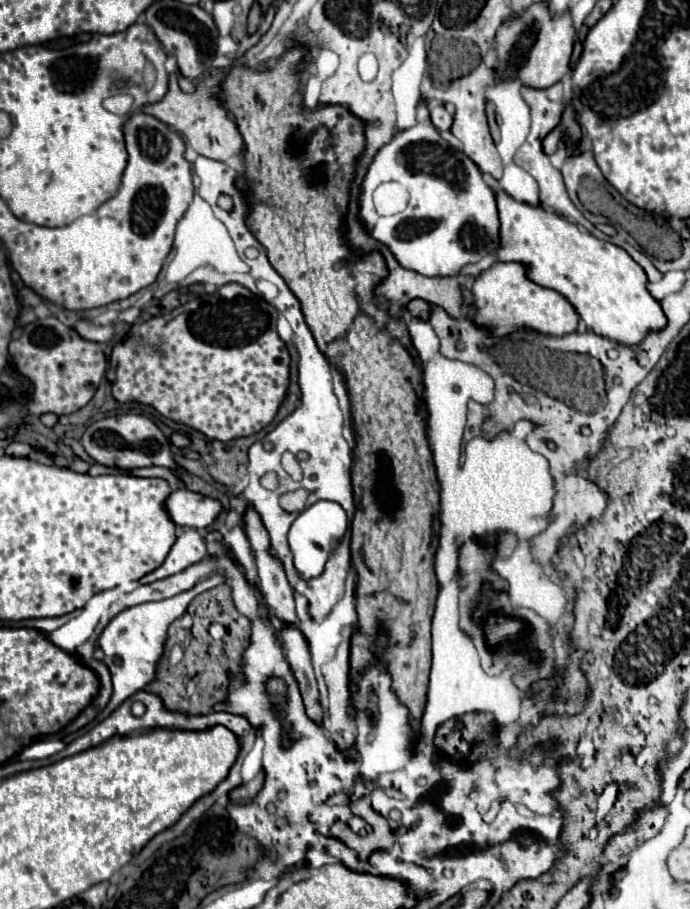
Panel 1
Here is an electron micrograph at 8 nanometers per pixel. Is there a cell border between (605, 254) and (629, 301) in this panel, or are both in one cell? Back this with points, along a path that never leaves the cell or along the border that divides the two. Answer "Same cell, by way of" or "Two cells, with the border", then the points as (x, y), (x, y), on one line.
Same cell, by way of (615, 281)

